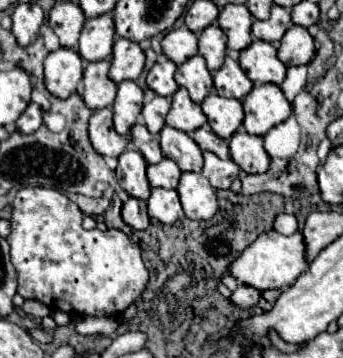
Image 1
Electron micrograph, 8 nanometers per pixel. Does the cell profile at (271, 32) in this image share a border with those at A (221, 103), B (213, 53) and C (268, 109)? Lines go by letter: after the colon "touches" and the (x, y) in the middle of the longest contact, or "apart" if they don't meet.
A: apart
B: apart
C: apart

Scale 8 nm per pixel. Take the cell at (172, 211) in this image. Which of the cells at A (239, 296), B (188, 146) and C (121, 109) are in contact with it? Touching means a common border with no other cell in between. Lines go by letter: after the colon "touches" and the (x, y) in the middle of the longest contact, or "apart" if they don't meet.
A: apart
B: apart
C: apart

